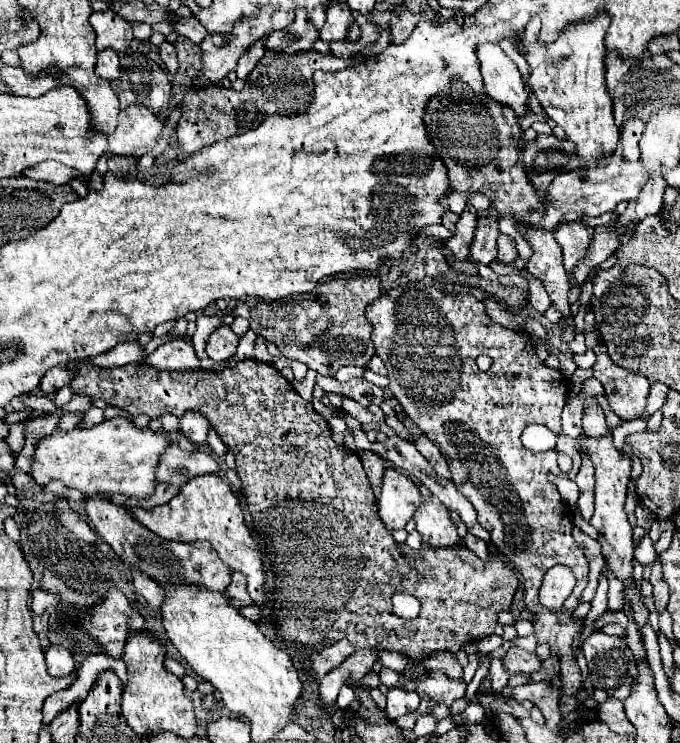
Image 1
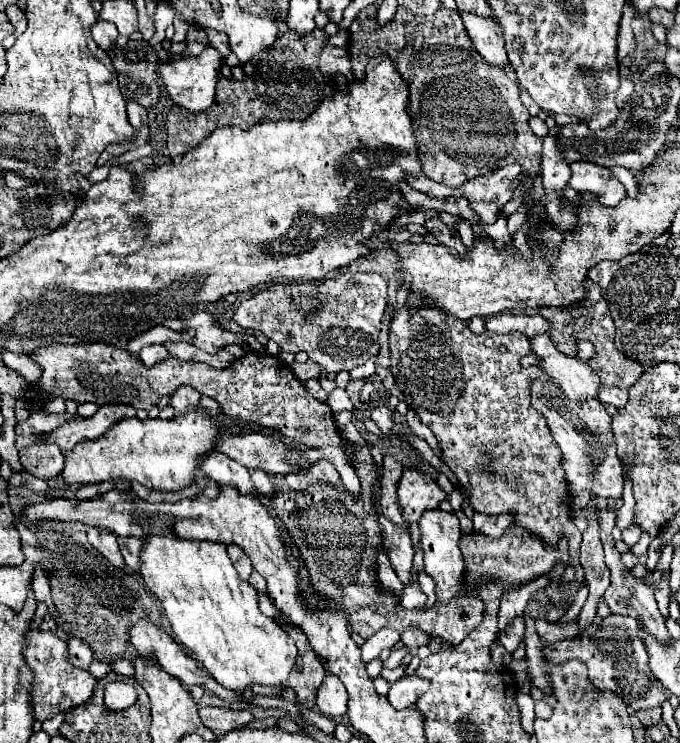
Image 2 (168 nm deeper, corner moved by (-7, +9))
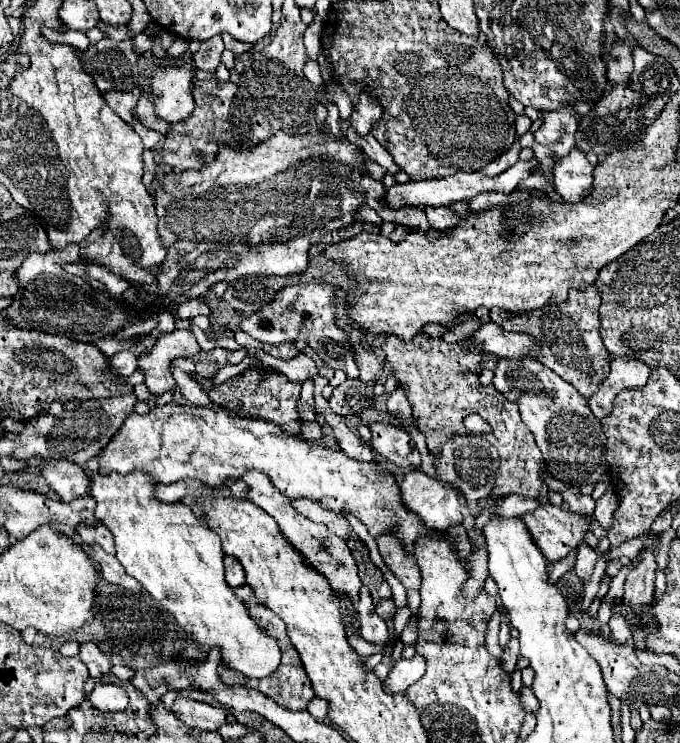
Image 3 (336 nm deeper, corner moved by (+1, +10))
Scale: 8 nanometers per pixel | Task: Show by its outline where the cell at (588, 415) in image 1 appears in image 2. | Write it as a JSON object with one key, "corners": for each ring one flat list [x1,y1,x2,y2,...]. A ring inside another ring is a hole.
{"corners":[[538,335,532,341,532,351,542,357,538,367,542,367,556,383,562,385,562,391,570,401,582,403,598,397,598,375,590,369,590,365,580,363,574,357,562,355,548,335]]}

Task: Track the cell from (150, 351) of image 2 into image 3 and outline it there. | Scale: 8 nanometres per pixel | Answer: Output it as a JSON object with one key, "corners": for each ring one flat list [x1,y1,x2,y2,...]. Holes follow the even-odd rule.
{"corners":[[122,350,116,352,108,362,110,362,110,370,114,370,116,376,130,376,132,372,136,372,138,356,134,356,130,350]]}

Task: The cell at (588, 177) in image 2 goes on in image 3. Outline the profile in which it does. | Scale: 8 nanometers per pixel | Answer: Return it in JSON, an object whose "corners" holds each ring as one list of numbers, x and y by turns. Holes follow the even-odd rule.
{"corners":[[574,148,554,166,556,192,566,202,584,200,592,192,592,180,594,180,592,172,594,166,586,160,586,156,578,148]]}

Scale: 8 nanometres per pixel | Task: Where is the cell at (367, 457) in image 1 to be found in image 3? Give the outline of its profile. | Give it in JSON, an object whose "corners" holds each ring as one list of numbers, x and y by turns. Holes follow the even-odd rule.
{"corners":[[384,532,384,534,376,536,376,544,380,548,380,556,382,556,384,564,404,584,404,588,418,590,422,584,420,568,418,568,416,560,402,550,400,542,390,532]]}

